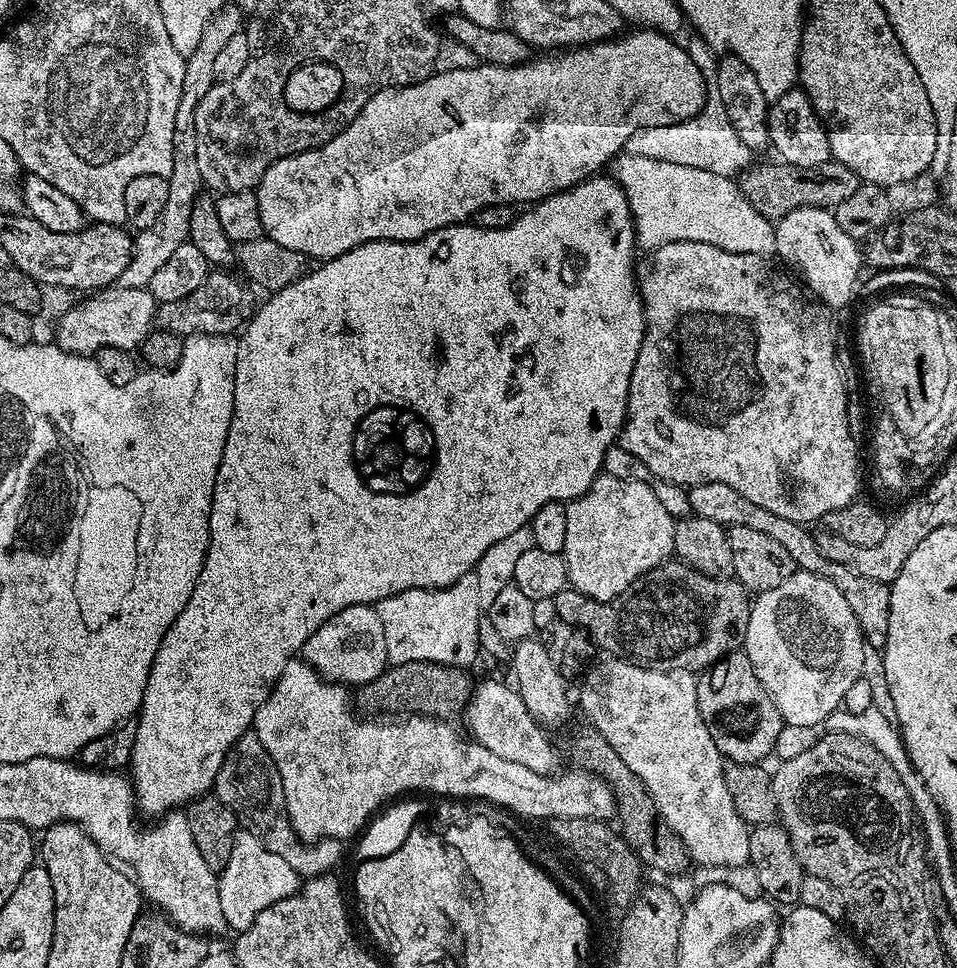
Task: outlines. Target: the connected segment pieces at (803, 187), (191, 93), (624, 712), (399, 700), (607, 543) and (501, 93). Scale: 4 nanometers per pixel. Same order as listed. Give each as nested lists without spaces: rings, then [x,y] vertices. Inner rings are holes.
[[[837,160],[822,162],[822,166],[790,166],[783,162],[776,164],[760,164],[743,171],[738,177],[740,192],[770,221],[781,220],[792,210],[799,208],[836,209],[854,190],[858,190],[861,181],[850,166],[842,166]],[[760,164],[760,165],[759,165]]]
[[[236,6],[223,7],[216,12],[202,30],[197,49],[186,57],[186,78],[182,78],[182,102],[178,102],[178,114],[174,118],[174,166],[168,175],[170,194],[166,197],[166,207],[162,209],[158,222],[154,226],[137,231],[134,236],[134,255],[121,274],[119,283],[126,288],[147,288],[150,278],[178,250],[178,246],[189,243],[190,210],[194,202],[202,195],[202,181],[198,174],[198,134],[194,126],[194,114],[198,102],[206,98],[206,90],[217,83],[214,78],[214,62],[217,55],[226,46],[229,38],[241,31],[244,20],[243,11]]]
[[[627,658],[604,659],[608,660],[602,661],[601,664],[593,663],[591,665],[593,668],[585,674],[584,685],[580,688],[580,708],[592,719],[591,727],[600,732],[602,738],[606,738],[606,742],[610,742],[610,746],[614,748],[618,758],[622,758],[622,762],[626,762],[626,766],[630,766],[630,770],[634,770],[636,777],[644,783],[646,790],[652,796],[652,801],[656,804],[658,815],[670,826],[670,830],[674,830],[674,834],[678,834],[678,838],[682,838],[684,848],[697,865],[709,868],[710,866],[742,866],[747,864],[750,854],[750,838],[748,837],[750,828],[738,814],[738,810],[734,806],[734,798],[730,798],[730,790],[724,781],[725,757],[720,755],[714,738],[710,738],[710,730],[706,730],[706,722],[702,722],[702,714],[698,710],[698,694],[696,693],[697,677],[688,670],[665,670],[659,666],[645,666]]]
[[[406,662],[405,664],[393,664],[385,668],[378,679],[363,685],[358,692],[358,700],[368,708],[377,708],[380,714],[411,714],[414,716],[431,716],[433,718],[452,718],[455,714],[463,713],[468,699],[472,696],[474,680],[468,677],[469,673],[463,668],[451,664],[435,664],[434,662]]]
[[[607,474],[596,477],[595,482],[577,500],[566,504],[566,538],[563,558],[568,567],[568,582],[590,600],[612,600],[622,594],[640,576],[665,563],[673,555],[676,520],[658,502],[658,494],[649,484],[626,478],[614,478]]]
[[[640,28],[625,31],[610,40],[601,40],[598,44],[576,46],[559,54],[544,54],[541,55],[544,56],[541,60],[533,59],[527,64],[498,66],[480,62],[475,68],[436,72],[417,84],[407,84],[404,88],[384,88],[381,92],[375,92],[370,102],[362,106],[354,122],[350,122],[350,126],[346,126],[346,130],[338,133],[333,140],[326,142],[321,148],[275,160],[268,167],[266,174],[254,189],[258,214],[262,218],[264,227],[263,235],[278,242],[278,246],[286,246],[286,250],[298,250],[298,254],[316,262],[323,262],[338,258],[366,242],[420,240],[434,230],[471,221],[477,212],[483,212],[485,208],[492,208],[496,204],[519,206],[525,203],[524,205],[527,205],[529,202],[552,196],[555,192],[564,192],[567,188],[573,188],[584,180],[592,179],[601,170],[607,169],[612,161],[627,149],[630,134],[634,134],[639,128],[674,126],[678,122],[686,122],[694,118],[704,109],[710,91],[709,85],[704,85],[705,69],[694,62],[691,51],[687,47],[684,49],[682,45],[676,43],[680,42],[671,36],[663,36],[660,32],[652,31],[651,28]]]

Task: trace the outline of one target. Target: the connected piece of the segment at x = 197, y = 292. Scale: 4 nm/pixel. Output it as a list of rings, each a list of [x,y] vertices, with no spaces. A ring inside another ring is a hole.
[[[228,270],[209,271],[206,282],[202,282],[202,286],[196,287],[191,294],[186,294],[186,298],[177,298],[174,302],[159,305],[156,309],[155,327],[161,332],[178,334],[185,338],[232,336],[239,333],[251,320],[252,313],[258,307],[258,300],[252,297],[253,289],[239,275],[231,276],[230,273]]]

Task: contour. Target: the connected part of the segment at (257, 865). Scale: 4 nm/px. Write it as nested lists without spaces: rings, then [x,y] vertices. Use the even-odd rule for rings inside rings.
[[[243,830],[237,831],[236,841],[230,850],[230,862],[226,862],[226,866],[219,869],[218,872],[218,898],[222,902],[222,916],[225,925],[229,929],[233,928],[233,933],[245,932],[254,922],[254,918],[258,918],[261,908],[274,906],[274,902],[287,896],[293,896],[301,883],[302,878],[292,869],[290,862],[286,862],[278,854],[274,854],[274,850],[266,850],[266,846],[262,846],[262,842],[258,842],[258,838],[254,838],[254,834]]]

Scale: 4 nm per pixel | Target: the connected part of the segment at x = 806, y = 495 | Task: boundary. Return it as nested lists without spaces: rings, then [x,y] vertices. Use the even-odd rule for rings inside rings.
[[[670,242],[651,249],[645,256],[648,257],[641,259],[636,269],[636,286],[644,302],[646,327],[638,362],[630,376],[628,418],[620,430],[619,447],[630,450],[634,458],[646,462],[646,466],[650,466],[650,470],[666,482],[681,486],[726,482],[726,486],[734,486],[734,490],[738,490],[742,498],[754,502],[754,506],[762,506],[770,510],[770,514],[779,514],[782,518],[790,518],[790,522],[805,526],[812,526],[815,520],[823,521],[826,514],[842,510],[855,501],[856,491],[860,488],[860,456],[856,453],[858,440],[848,429],[849,389],[844,388],[844,376],[836,361],[836,332],[832,329],[833,313],[828,305],[809,295],[783,267],[775,268],[771,259],[758,254],[734,254],[706,242]]]

